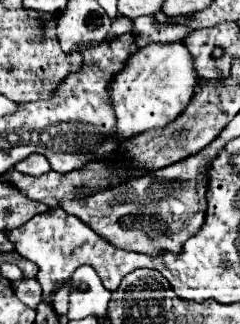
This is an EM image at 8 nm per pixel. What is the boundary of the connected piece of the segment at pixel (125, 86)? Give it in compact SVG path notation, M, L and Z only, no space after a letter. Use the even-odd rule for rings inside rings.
M184 41L148 43L144 49L138 49L106 87L108 101L116 113L114 137L124 141L148 129L166 127L188 107L198 85L200 77L194 67L194 57Z

